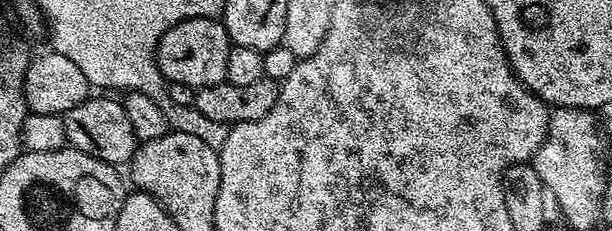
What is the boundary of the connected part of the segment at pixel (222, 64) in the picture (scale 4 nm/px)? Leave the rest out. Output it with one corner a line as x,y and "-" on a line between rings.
197,17
181,21
172,26
158,40
158,66
167,82
175,85
189,85
197,91
209,85
225,82
228,71
228,55
232,42
226,26
213,17

